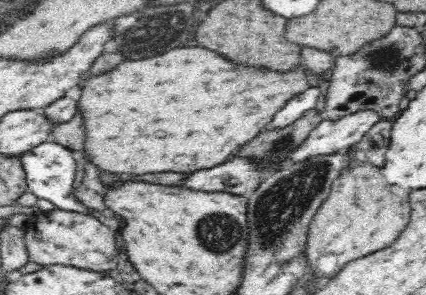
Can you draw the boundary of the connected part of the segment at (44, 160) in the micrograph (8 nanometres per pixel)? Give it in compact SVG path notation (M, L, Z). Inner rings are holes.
M46 141L25 151L20 155L27 188L34 193L38 200L46 200L55 206L55 209L88 214L88 208L78 202L73 188L76 171L78 171L77 154L70 148L64 147L54 141Z

